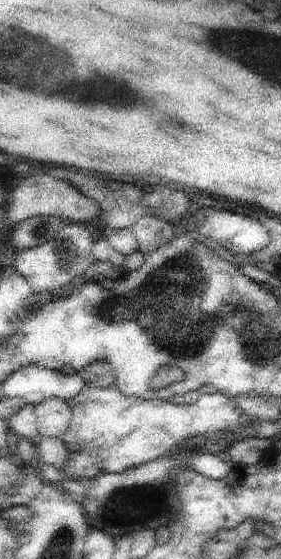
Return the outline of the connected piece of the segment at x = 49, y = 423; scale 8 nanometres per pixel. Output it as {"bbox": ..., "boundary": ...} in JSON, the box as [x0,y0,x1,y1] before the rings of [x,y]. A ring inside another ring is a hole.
{"bbox":[34,397,72,438],"boundary":[[[47,397],[34,406],[39,425],[39,438],[59,437],[67,430],[72,419],[69,401],[61,397]]]}

